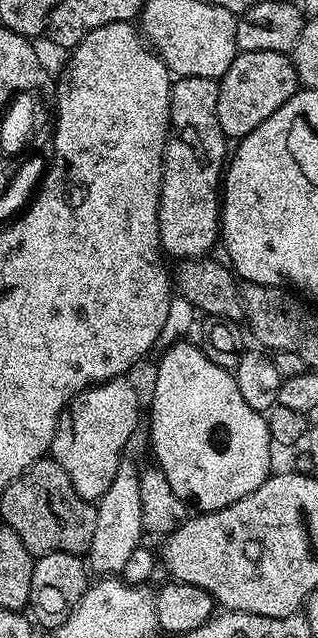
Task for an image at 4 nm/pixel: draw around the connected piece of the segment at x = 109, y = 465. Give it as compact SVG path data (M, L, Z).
M127 377L111 378L109 382L102 382L95 386L89 386L87 390L77 394L68 404L67 412L60 415L60 422L56 425L56 435L52 438L50 457L53 462L70 476L70 484L74 484L74 492L82 496L86 501L95 503L99 500L110 484L114 482L114 476L118 471L121 458L125 457L127 441L138 430L140 422L140 398L136 395L134 387L128 383Z

